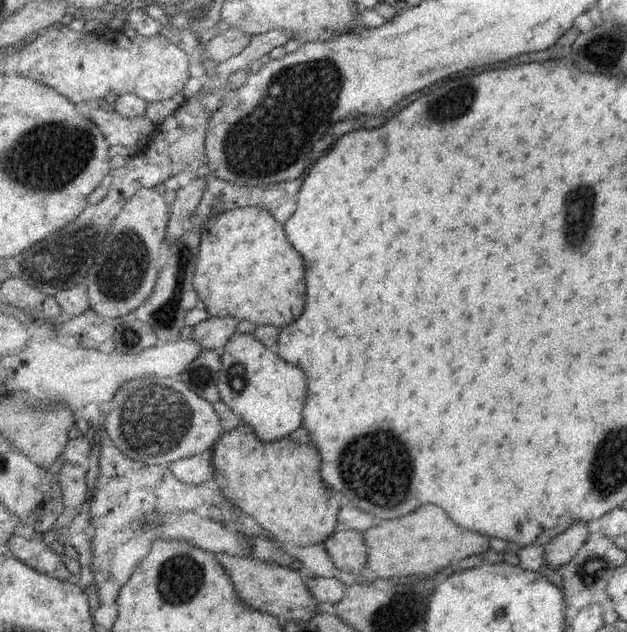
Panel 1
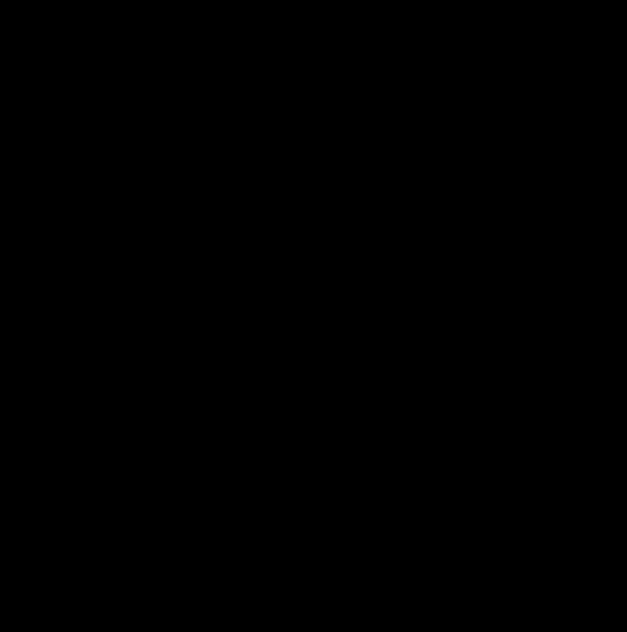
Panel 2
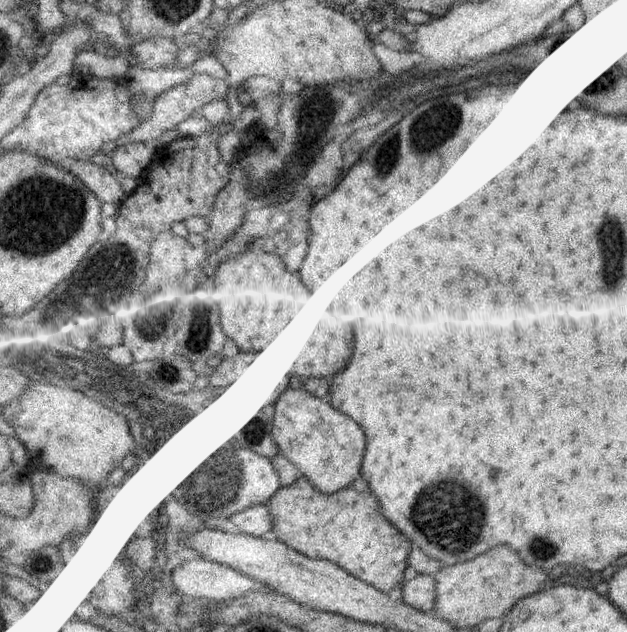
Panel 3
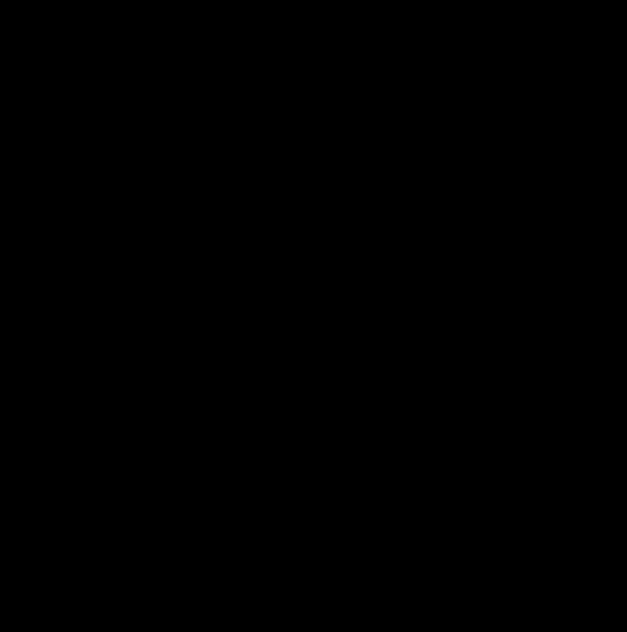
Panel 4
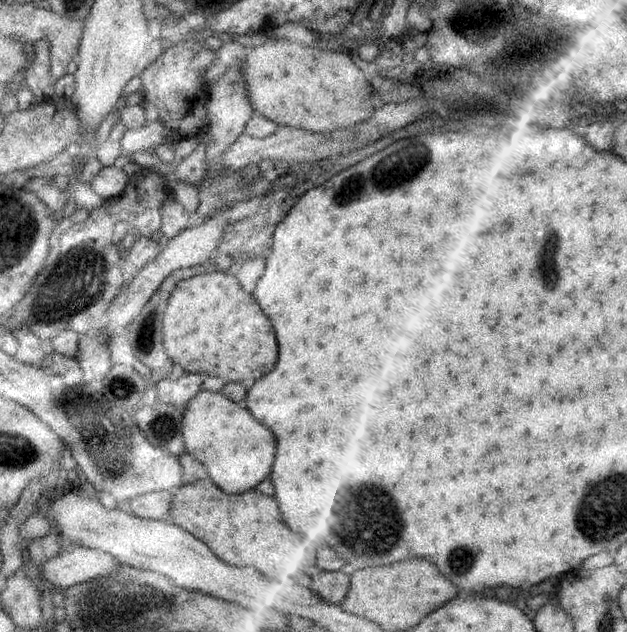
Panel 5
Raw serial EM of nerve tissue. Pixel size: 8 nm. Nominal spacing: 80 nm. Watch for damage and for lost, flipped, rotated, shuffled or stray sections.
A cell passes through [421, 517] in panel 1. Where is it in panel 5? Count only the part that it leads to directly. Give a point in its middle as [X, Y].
[398, 598]

